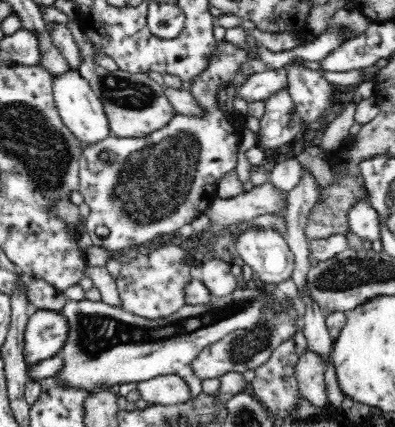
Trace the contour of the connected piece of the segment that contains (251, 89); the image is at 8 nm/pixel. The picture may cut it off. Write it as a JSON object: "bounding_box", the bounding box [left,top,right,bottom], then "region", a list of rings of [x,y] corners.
{"bounding_box":[235,67,287,103],"region":[[[278,67],[274,70],[255,71],[244,78],[244,81],[236,86],[235,97],[244,99],[247,103],[252,101],[265,101],[274,91],[287,87],[287,70]]]}

